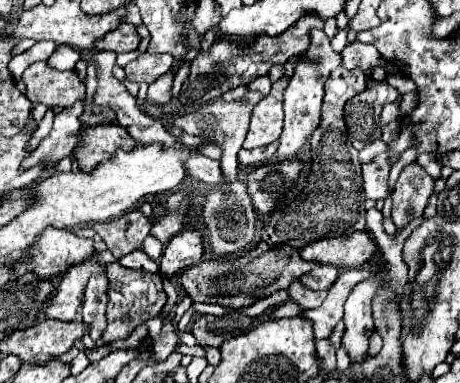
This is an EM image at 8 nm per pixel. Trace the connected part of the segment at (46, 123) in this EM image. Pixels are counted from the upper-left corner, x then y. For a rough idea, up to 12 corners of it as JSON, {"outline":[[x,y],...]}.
{"outline":[[48,109],[37,126],[28,149],[34,151],[38,143],[50,133],[55,113]]}

